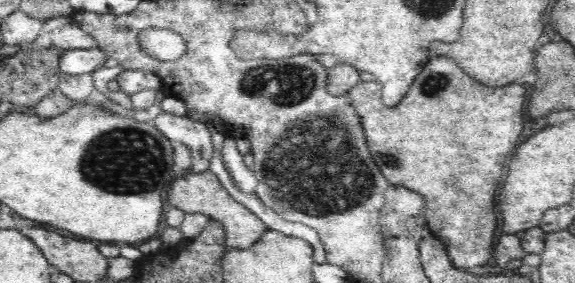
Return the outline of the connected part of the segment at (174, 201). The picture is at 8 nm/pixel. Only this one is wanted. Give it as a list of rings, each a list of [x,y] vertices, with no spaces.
[[[210,169],[201,173],[192,172],[178,178],[175,177],[166,191],[166,195],[171,206],[178,207],[185,213],[199,211],[210,219],[221,222],[226,231],[226,247],[228,250],[251,247],[268,230],[260,217],[257,217],[248,207],[245,207],[245,204],[233,199],[233,196],[223,187],[219,177]]]

